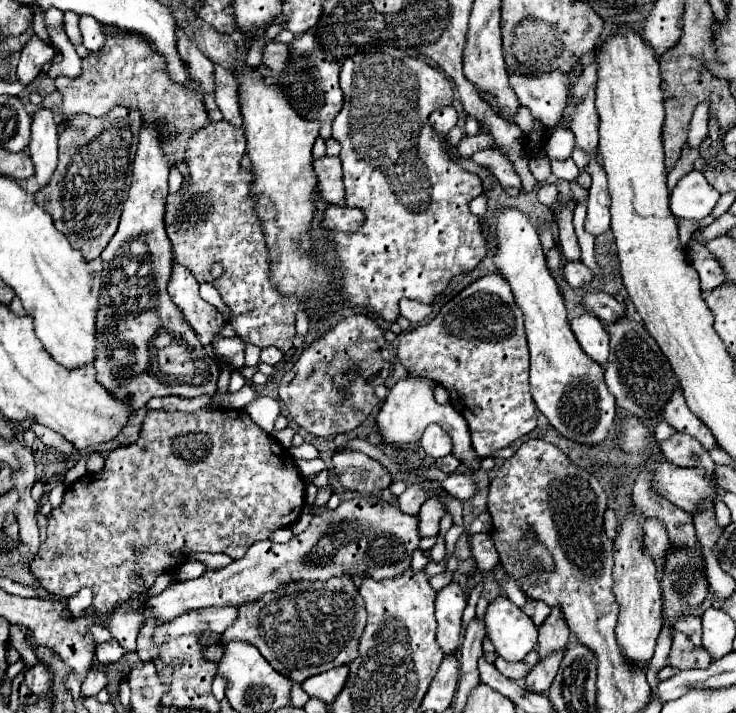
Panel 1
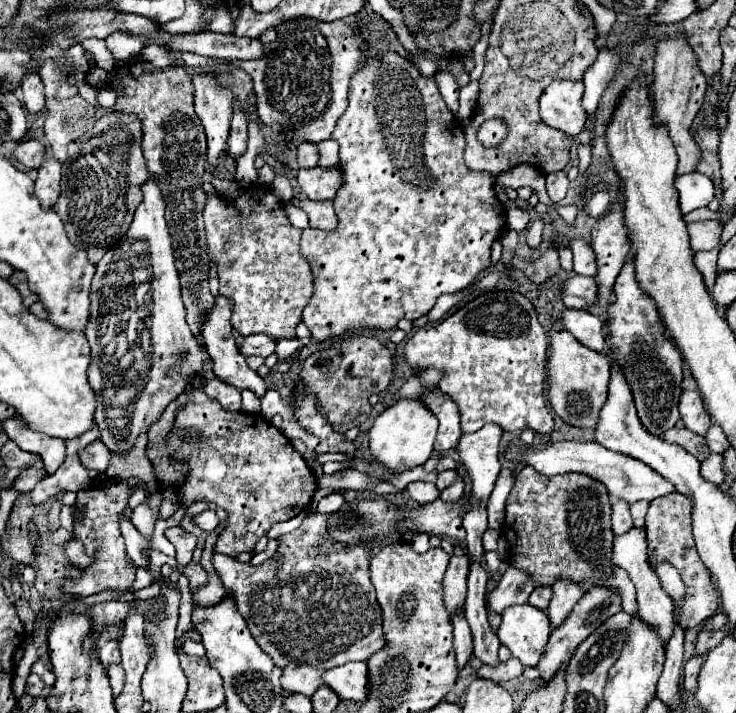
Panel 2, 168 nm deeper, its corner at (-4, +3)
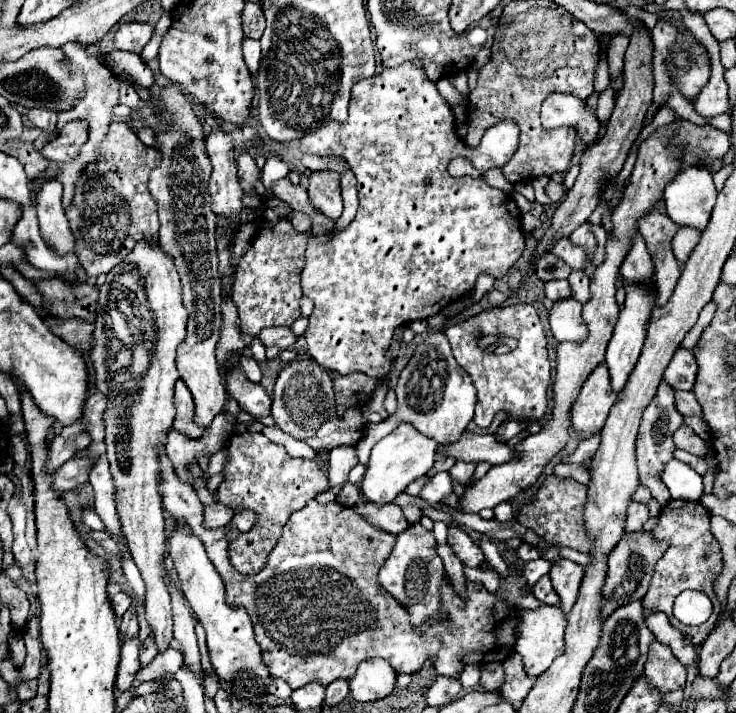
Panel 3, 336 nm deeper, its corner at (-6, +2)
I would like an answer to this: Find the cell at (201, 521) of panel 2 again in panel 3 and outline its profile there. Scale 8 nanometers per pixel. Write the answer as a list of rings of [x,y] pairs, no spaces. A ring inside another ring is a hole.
[[[164,452],[160,458],[164,508],[178,526],[188,528],[204,542],[210,562],[226,584],[228,604],[242,604],[246,608],[270,674],[286,680],[292,690],[310,682],[328,686],[338,678],[348,680],[362,660],[376,656],[388,660],[396,672],[408,674],[418,672],[428,658],[434,658],[436,672],[446,676],[458,676],[472,662],[504,662],[514,650],[516,616],[526,608],[540,606],[532,594],[522,594],[524,580],[512,570],[508,580],[502,578],[496,594],[488,594],[484,586],[468,582],[466,604],[444,582],[442,606],[450,622],[432,622],[422,632],[414,630],[406,610],[390,594],[384,594],[376,578],[378,568],[394,548],[394,536],[372,526],[354,506],[342,506],[338,502],[322,506],[310,500],[284,524],[280,542],[274,546],[262,574],[240,574],[228,560],[226,533],[232,529],[240,533],[252,529],[256,514],[243,510],[225,528],[206,528],[202,516],[204,504],[198,500],[194,488],[174,476]]]

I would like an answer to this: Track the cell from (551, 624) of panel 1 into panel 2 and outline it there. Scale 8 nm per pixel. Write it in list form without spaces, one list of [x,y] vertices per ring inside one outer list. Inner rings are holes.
[[[562,577],[552,585],[552,591],[554,591],[554,595],[548,605],[548,617],[550,617],[552,627],[558,627],[568,617],[568,613],[576,605],[576,601],[584,595],[584,589],[582,589],[582,585],[574,583],[572,579]]]

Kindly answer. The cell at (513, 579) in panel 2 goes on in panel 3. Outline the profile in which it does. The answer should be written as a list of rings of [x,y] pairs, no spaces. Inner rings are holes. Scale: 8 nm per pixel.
[[[538,558],[538,560],[526,562],[526,564],[524,564],[524,568],[522,568],[522,576],[524,576],[524,580],[526,580],[524,590],[526,590],[526,592],[530,592],[530,590],[532,590],[532,586],[534,586],[534,584],[544,576],[544,574],[548,574],[548,570],[550,570],[550,562],[548,562],[548,560]]]

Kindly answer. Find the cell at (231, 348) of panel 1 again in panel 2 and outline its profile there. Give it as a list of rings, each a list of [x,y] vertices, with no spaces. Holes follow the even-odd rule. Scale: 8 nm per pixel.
[[[256,333],[256,335],[250,335],[244,339],[242,347],[240,347],[240,353],[244,357],[248,355],[258,355],[262,359],[266,359],[268,355],[272,355],[276,349],[276,339],[266,335],[266,333]]]

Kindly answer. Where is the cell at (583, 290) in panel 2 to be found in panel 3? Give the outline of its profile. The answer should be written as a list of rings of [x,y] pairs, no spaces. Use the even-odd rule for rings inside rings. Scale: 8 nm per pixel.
[[[550,280],[550,282],[546,282],[544,292],[552,302],[558,302],[558,300],[564,300],[564,298],[572,298],[572,290],[570,290],[568,280]]]

